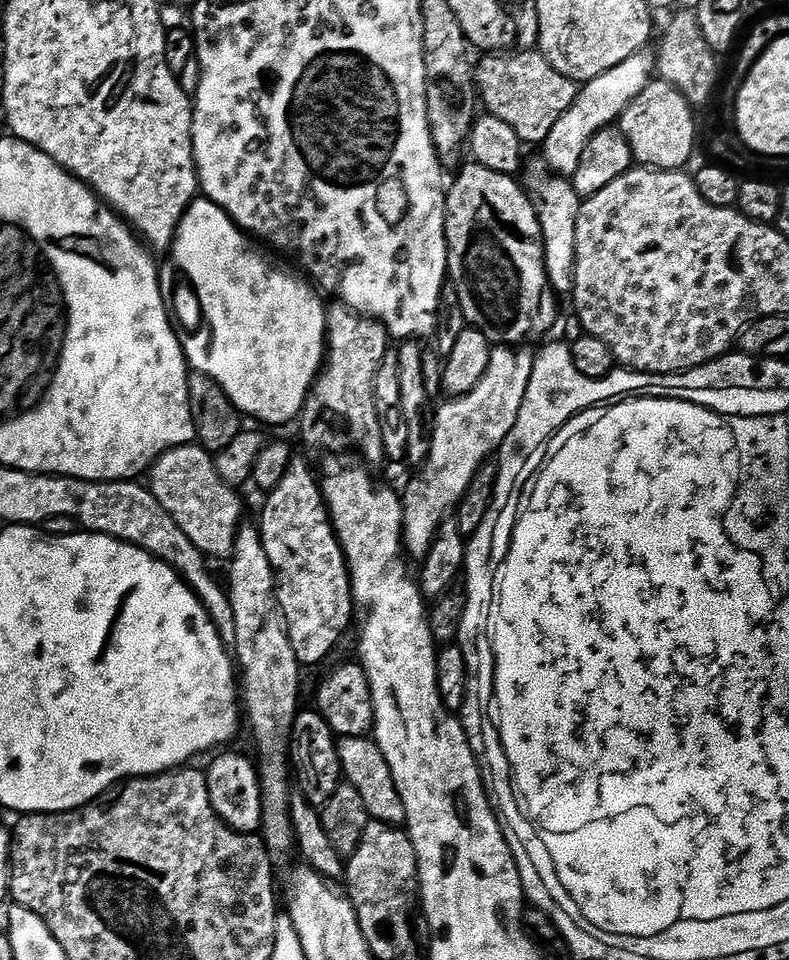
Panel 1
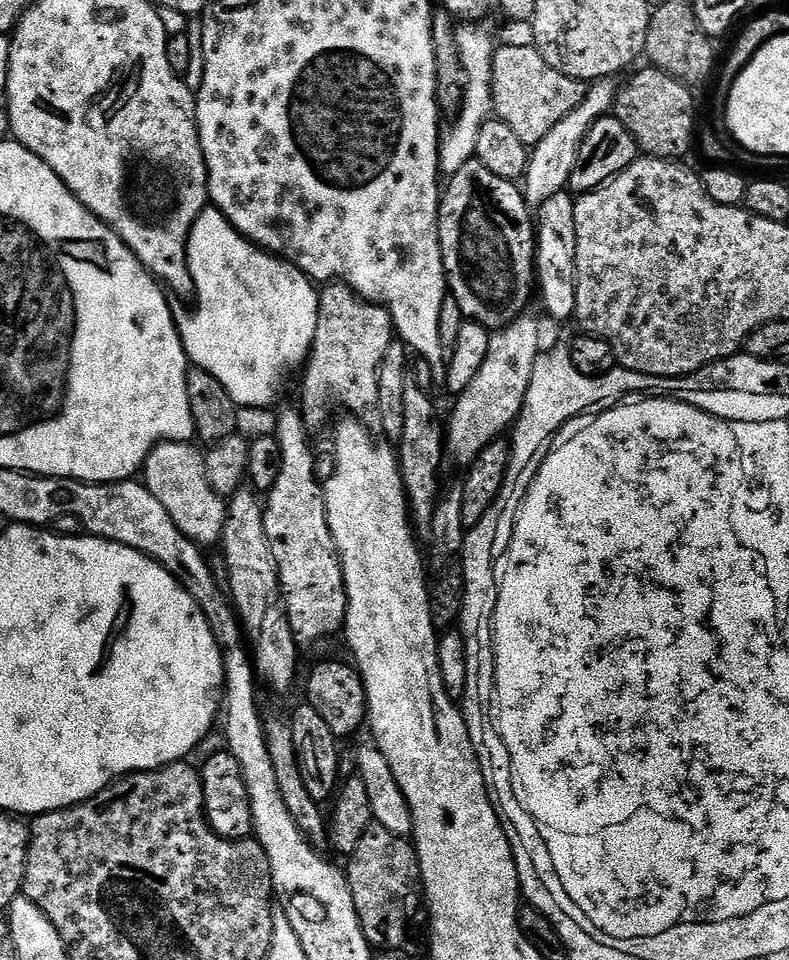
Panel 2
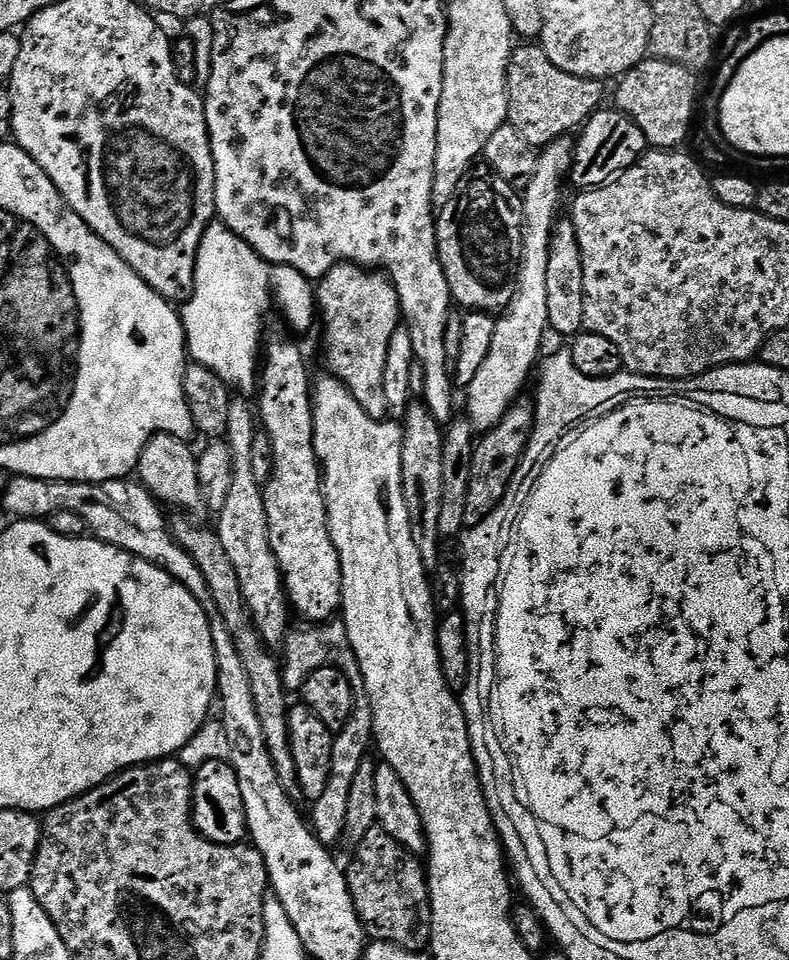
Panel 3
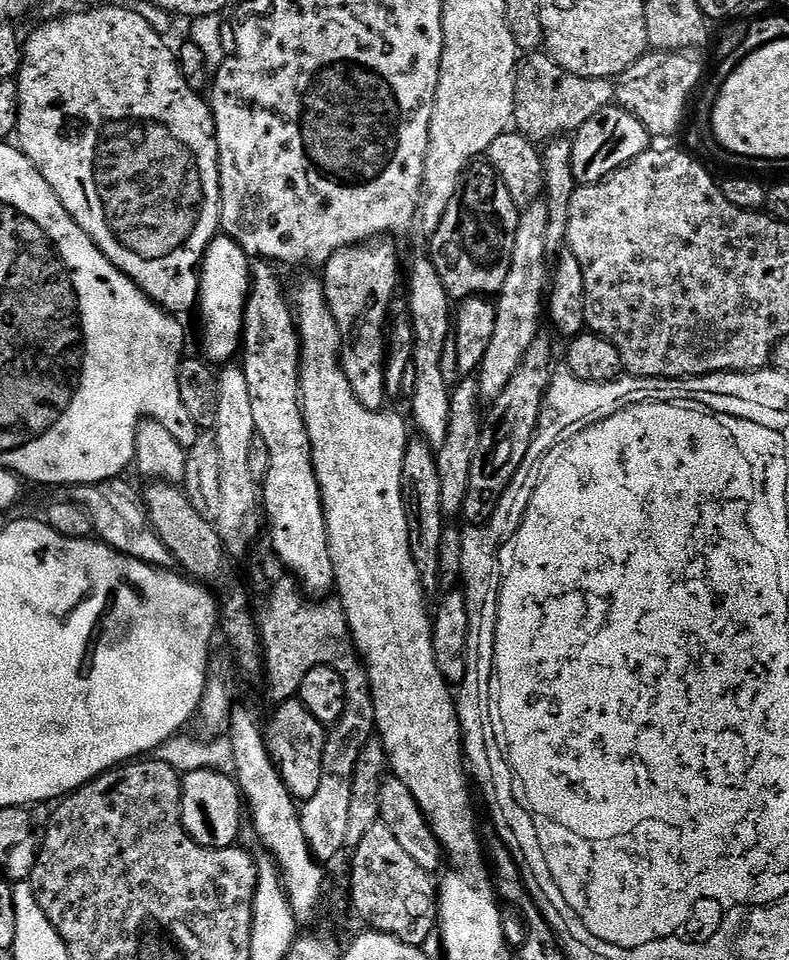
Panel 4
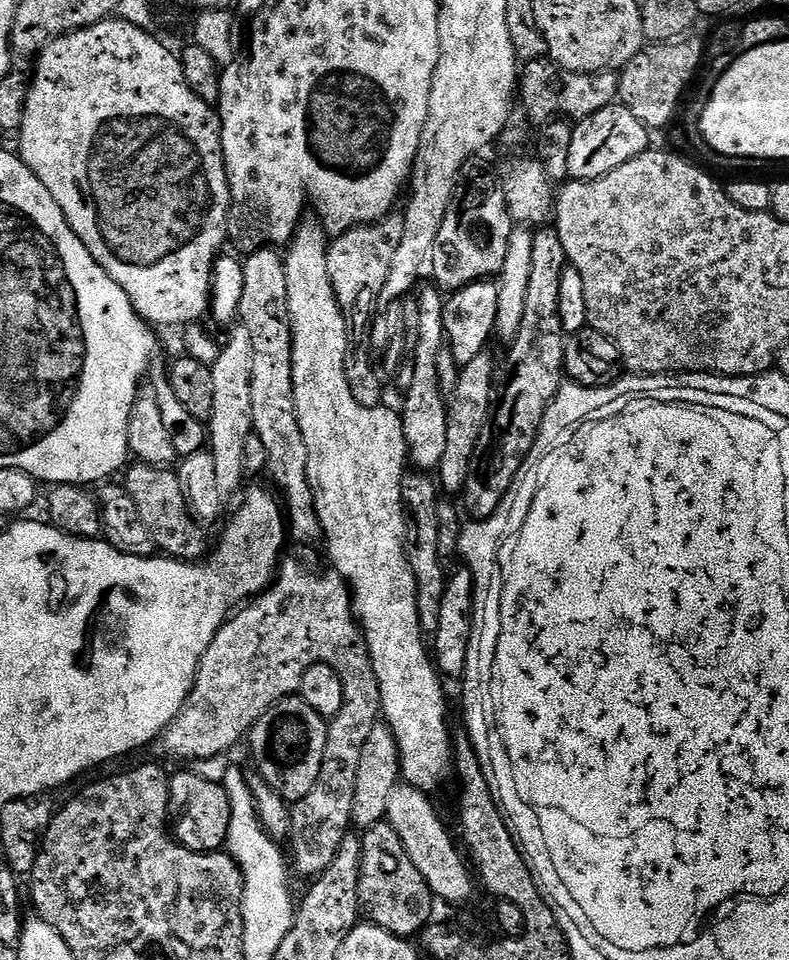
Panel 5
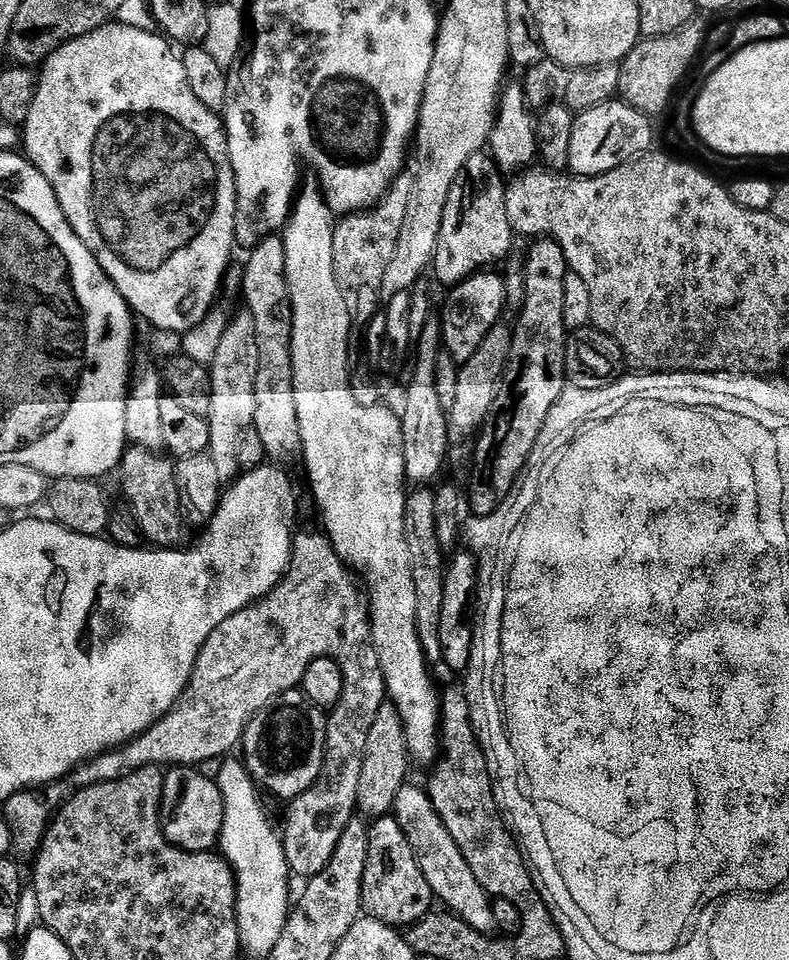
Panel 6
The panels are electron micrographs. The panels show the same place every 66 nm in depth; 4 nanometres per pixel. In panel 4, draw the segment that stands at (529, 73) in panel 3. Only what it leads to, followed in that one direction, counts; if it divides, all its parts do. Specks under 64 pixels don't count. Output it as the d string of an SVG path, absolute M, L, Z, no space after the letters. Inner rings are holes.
M543 51L530 52L521 55L516 66L514 128L533 142L547 142L553 136L575 133L586 118L594 118L598 110L609 107L615 98L616 86L612 80L570 74L570 70L558 66Z

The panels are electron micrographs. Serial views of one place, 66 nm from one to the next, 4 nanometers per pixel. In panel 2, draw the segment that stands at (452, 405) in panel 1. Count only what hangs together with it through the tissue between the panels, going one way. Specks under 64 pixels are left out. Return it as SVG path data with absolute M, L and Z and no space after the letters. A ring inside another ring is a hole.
M522 315L508 327L491 333L490 350L486 354L486 362L482 362L482 370L478 370L474 382L455 397L452 417L448 424L446 420L446 452L451 463L453 460L461 466L472 464L474 458L478 458L490 442L501 439L520 416L534 362L542 351L540 328L530 316Z

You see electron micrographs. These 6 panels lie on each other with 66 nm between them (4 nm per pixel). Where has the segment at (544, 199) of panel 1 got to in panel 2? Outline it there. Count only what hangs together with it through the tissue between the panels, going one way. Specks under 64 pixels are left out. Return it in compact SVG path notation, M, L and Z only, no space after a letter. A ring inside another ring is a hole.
M567 191L554 194L554 198L546 198L546 202L538 206L534 218L536 234L536 263L534 280L538 285L538 300L544 303L548 316L552 320L571 321L576 314L578 302L578 270L576 269L576 247L578 246L578 230L574 226L574 210L576 200Z

